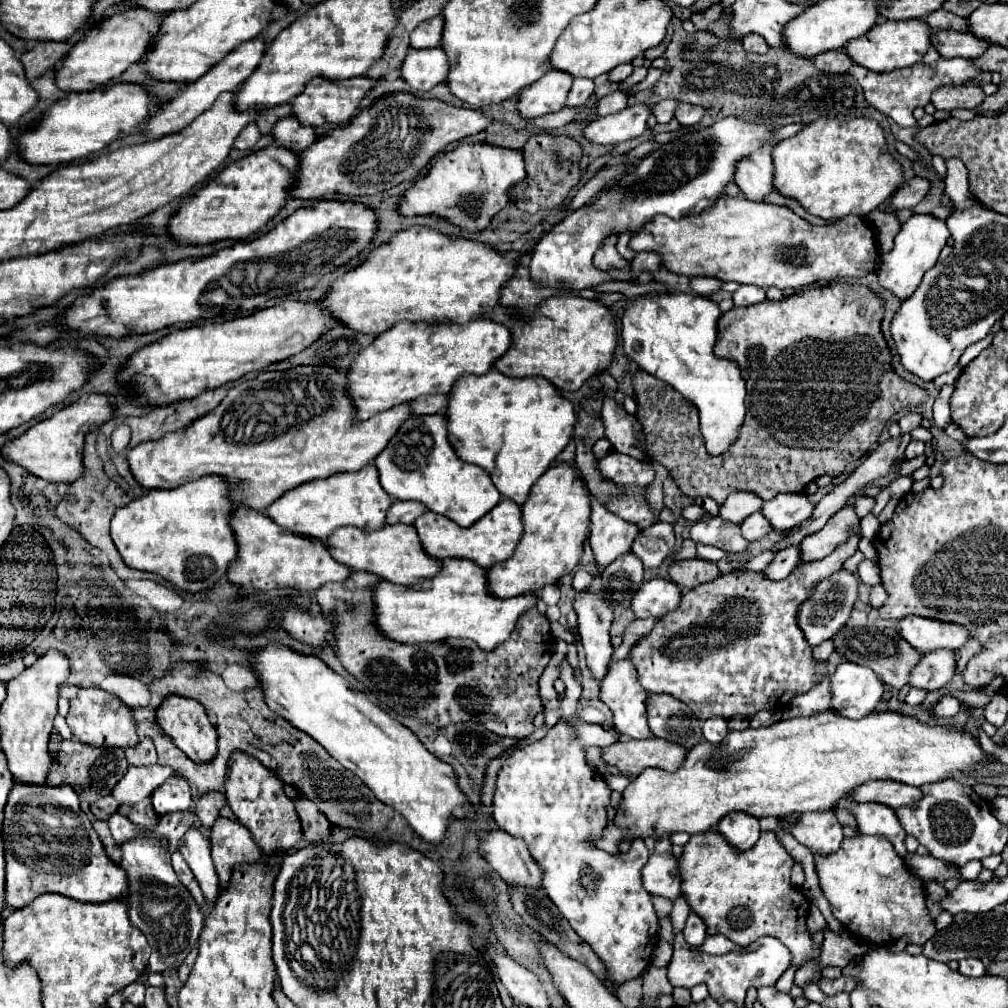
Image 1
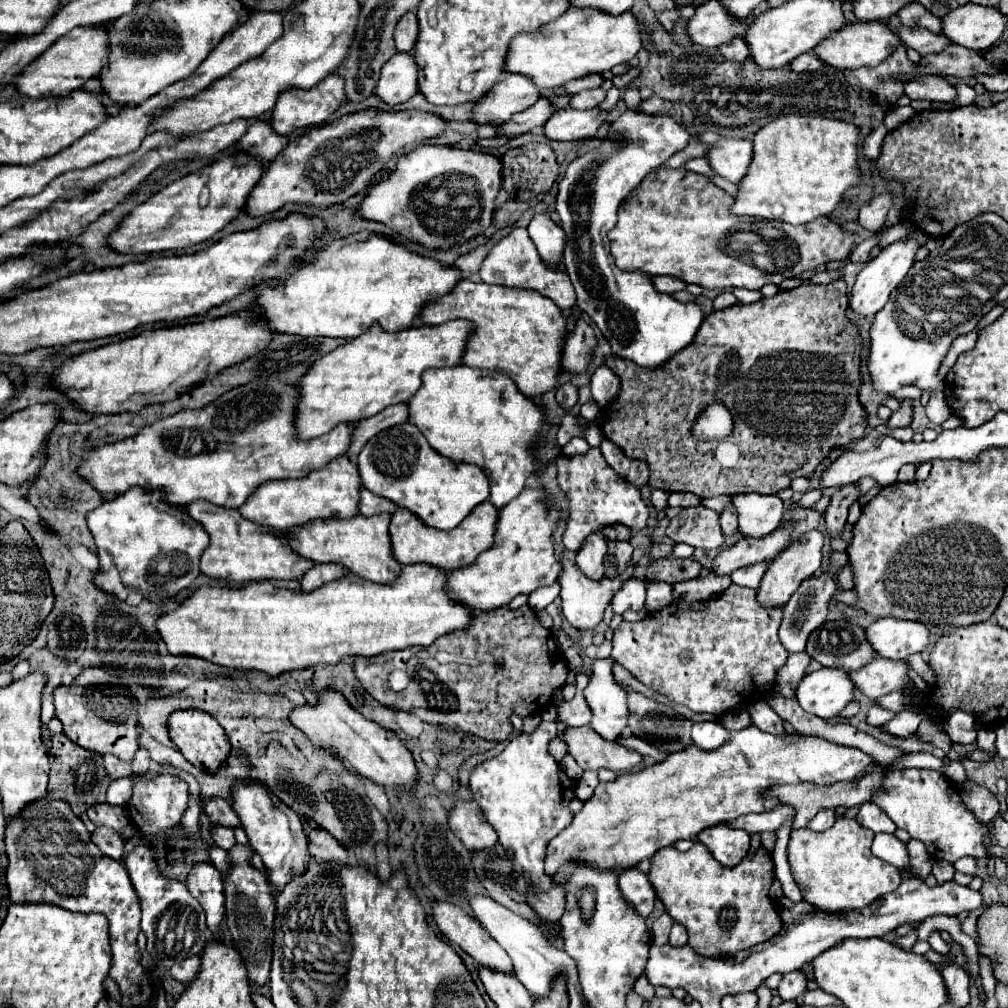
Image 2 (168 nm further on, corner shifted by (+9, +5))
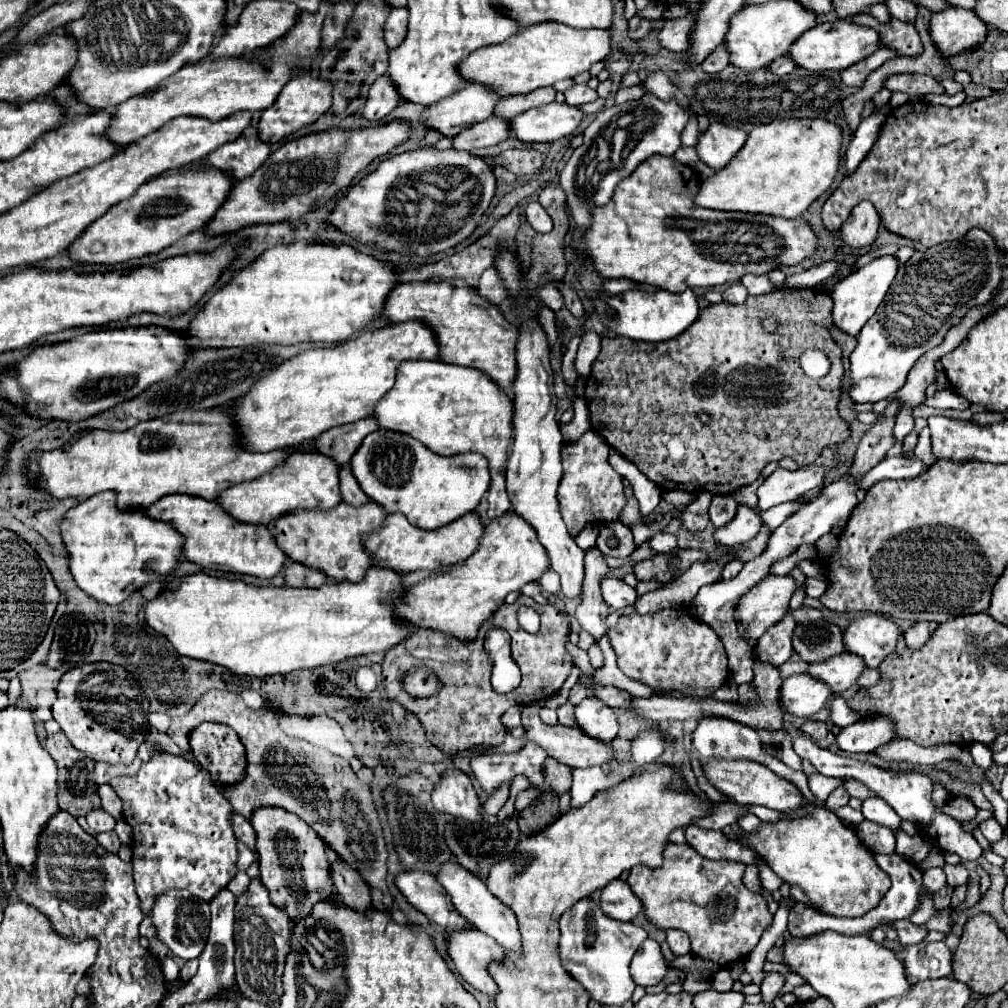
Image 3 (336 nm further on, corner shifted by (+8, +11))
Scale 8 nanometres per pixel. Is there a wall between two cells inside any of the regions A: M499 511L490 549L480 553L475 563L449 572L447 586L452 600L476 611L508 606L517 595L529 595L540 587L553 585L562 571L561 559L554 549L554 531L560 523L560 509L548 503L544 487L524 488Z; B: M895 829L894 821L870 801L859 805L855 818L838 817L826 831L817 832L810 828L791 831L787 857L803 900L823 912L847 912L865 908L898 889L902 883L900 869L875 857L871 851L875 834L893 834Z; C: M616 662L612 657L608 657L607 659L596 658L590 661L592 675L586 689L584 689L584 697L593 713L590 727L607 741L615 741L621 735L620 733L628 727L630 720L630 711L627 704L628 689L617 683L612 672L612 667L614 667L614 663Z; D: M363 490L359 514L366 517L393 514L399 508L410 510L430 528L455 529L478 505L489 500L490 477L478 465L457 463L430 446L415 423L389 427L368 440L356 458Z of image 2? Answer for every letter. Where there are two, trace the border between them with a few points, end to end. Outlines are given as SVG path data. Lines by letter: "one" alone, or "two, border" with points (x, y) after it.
A: one
B: two, border (855, 817), (855, 820), (861, 826), (869, 828), (875, 833)
C: one
D: two, border (364, 489), (370, 490), (379, 496), (384, 496), (399, 507)

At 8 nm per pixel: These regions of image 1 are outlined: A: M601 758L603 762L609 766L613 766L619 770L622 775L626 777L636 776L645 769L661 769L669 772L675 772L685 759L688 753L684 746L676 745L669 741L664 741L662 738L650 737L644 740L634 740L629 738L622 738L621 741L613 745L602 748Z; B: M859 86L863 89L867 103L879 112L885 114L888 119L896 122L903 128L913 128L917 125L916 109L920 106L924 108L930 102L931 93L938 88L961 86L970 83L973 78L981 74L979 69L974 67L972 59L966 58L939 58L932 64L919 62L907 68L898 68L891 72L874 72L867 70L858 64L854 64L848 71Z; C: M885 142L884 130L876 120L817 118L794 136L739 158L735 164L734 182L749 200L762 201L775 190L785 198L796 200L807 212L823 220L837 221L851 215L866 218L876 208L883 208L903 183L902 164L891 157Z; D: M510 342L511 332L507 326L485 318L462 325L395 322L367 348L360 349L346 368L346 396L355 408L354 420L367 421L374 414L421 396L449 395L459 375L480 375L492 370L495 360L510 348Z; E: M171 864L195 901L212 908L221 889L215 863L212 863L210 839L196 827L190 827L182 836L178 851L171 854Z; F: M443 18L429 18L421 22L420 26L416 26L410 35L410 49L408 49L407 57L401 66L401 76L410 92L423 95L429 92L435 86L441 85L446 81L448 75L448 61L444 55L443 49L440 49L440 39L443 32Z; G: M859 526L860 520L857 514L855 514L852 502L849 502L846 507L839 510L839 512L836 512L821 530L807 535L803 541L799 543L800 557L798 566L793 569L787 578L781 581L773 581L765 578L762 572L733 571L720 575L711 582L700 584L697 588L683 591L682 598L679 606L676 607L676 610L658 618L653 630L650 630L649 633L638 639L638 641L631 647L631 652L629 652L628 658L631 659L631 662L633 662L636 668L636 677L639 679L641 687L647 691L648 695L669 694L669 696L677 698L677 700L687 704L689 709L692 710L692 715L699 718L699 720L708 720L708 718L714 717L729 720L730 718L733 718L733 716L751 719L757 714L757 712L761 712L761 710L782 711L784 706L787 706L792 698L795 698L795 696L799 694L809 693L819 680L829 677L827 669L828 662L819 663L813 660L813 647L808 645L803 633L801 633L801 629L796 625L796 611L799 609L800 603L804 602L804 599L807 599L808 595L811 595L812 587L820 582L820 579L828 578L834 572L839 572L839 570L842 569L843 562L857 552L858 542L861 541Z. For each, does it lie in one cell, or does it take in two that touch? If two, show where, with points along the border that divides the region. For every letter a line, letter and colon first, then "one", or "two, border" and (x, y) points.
A: one
B: one
C: two, border (772, 146), (771, 158), (773, 169), (771, 186), (774, 189)
D: one
E: two, border (178, 850), (198, 883), (205, 905)
F: two, border (439, 47), (424, 48), (410, 48)
G: two, border (858, 531), (854, 531), (832, 552), (821, 559), (799, 563)

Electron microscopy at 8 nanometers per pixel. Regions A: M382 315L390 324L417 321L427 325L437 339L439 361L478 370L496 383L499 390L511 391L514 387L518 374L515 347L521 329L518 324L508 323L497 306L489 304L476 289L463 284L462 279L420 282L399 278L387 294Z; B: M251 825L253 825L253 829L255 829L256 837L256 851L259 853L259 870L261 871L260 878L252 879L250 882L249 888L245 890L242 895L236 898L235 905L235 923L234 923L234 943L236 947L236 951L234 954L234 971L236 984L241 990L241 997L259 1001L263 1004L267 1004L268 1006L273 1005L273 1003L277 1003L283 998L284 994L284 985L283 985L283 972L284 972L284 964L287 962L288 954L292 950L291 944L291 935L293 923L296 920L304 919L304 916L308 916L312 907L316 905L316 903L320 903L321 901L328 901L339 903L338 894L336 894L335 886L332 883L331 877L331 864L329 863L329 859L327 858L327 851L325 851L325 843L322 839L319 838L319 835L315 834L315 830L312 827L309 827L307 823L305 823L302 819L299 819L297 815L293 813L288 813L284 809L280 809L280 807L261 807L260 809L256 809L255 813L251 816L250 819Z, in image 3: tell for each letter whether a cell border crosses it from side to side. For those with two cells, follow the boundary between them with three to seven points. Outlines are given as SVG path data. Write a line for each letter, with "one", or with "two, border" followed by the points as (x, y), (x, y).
A: one
B: two, border (260, 878), (260, 882), (266, 888), (270, 900), (293, 922)

